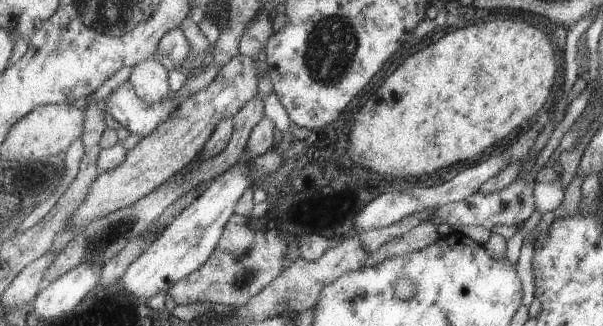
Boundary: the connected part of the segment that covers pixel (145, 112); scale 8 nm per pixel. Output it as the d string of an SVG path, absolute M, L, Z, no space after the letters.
M130 80L102 100L105 112L133 134L146 137L169 119L180 103L177 100L163 100L159 104L147 104L132 88Z

